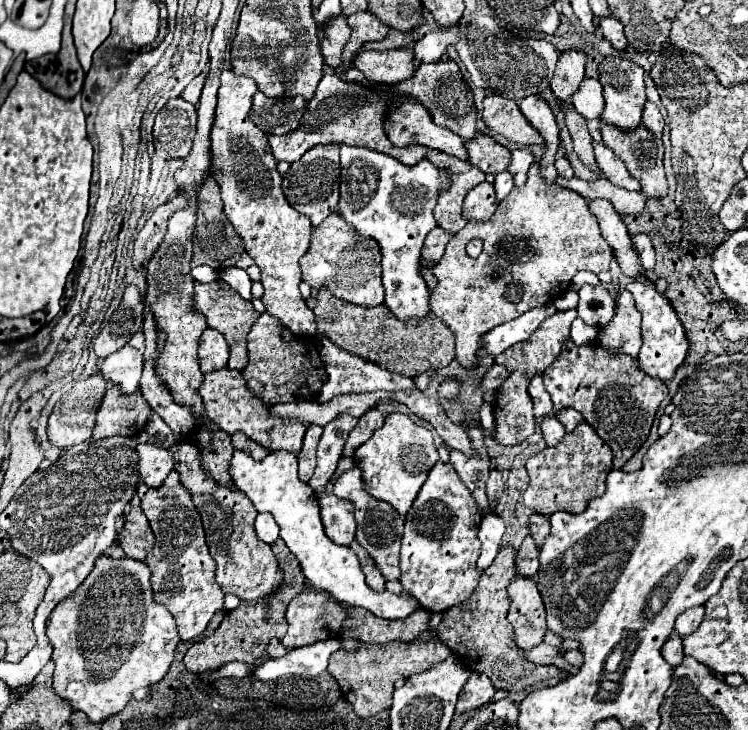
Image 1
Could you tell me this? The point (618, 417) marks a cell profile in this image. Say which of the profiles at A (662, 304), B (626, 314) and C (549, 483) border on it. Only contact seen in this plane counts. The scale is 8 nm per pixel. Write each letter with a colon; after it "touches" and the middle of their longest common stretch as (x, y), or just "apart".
A: touches (647, 373)
B: touches (616, 350)
C: touches (602, 441)

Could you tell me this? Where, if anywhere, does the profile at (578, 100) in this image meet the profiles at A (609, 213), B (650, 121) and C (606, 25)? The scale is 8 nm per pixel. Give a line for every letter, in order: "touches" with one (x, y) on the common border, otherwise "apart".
A: apart
B: apart
C: apart

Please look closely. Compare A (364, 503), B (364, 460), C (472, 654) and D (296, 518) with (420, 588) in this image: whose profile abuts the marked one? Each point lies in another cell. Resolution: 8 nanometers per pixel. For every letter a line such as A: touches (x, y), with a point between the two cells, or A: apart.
A: touches (400, 548)
B: touches (421, 487)
C: touches (468, 598)
D: touches (413, 596)

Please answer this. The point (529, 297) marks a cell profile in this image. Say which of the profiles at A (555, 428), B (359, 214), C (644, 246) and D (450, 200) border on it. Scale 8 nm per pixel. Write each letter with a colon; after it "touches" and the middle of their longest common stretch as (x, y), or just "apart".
A: apart
B: touches (428, 301)
C: apart
D: touches (461, 227)

